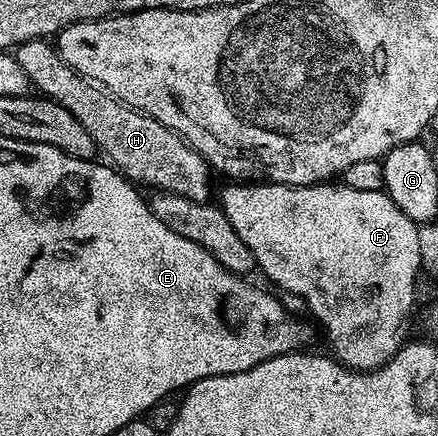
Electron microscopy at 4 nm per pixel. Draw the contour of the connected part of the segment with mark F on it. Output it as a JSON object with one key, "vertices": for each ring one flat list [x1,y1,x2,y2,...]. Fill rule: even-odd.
{"vertices":[[230,182,222,192,220,207,222,213,232,222,232,230,240,234,240,239,248,250,252,250,257,271,263,272,272,283,278,288,283,288,286,292,291,292,294,296,302,296,306,303,306,308,318,319,320,327,326,331,326,340,330,343,329,351,333,359,343,364,346,368,353,368,355,371,370,372,373,368,381,368,398,353,403,347,406,319,410,316,410,311,414,308,414,283,418,280,418,272,422,268,420,258,420,234,419,225,415,224,385,190,352,190,347,184,341,182,327,182,325,184,309,184,308,186,288,186,287,184,272,184,269,182]]}

